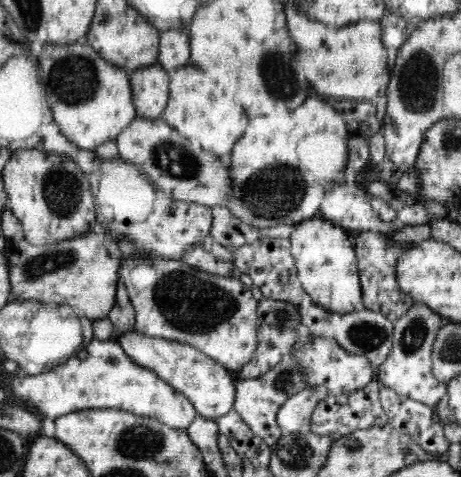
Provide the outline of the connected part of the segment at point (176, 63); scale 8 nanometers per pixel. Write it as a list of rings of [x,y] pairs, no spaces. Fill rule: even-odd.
[[[188,28],[167,30],[160,34],[157,62],[165,72],[190,64]]]

